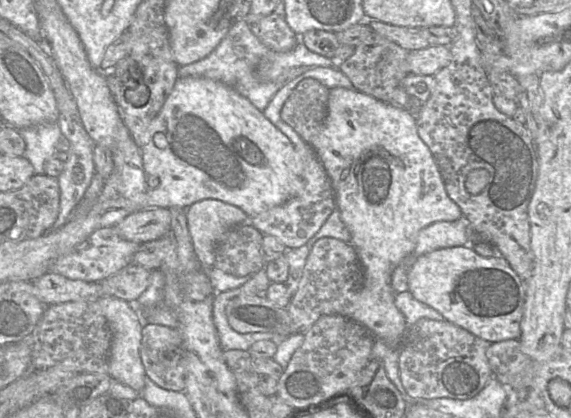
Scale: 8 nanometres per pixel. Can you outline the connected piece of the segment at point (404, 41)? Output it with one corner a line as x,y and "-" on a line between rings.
370,20
373,32
398,44
407,51
424,49
430,46
426,38
426,30
421,27
401,27
379,20

